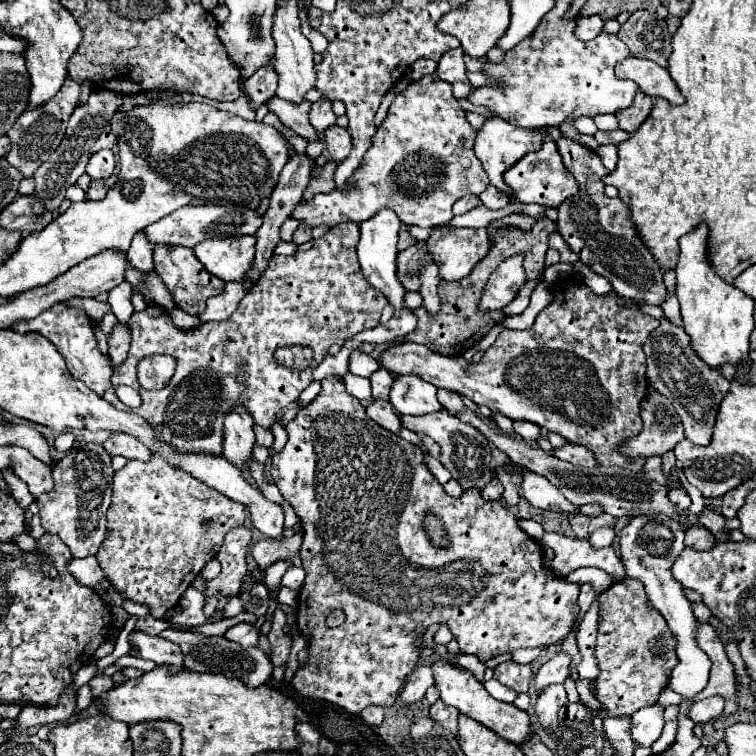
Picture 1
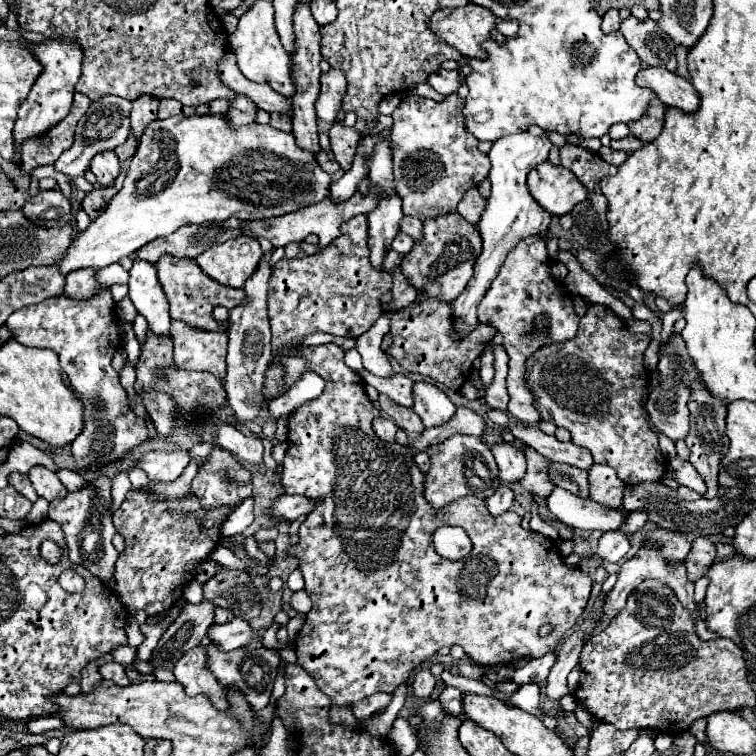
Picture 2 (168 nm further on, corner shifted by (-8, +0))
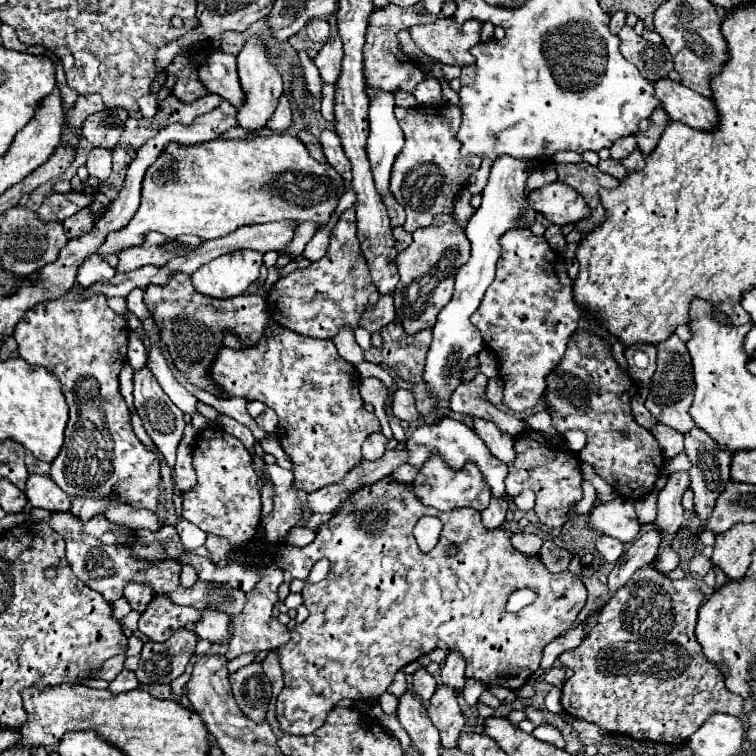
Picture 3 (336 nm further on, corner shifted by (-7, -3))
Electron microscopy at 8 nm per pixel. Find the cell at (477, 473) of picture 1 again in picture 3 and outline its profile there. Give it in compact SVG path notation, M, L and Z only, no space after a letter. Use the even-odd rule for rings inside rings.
M431 457L423 465L423 469L417 473L417 477L413 481L413 491L415 491L415 497L423 505L435 507L439 511L453 511L453 509L461 509L461 507L471 507L471 509L483 511L491 499L489 489L483 483L483 477L481 477L481 471L477 469L477 465L469 463L461 471L453 471L439 457Z

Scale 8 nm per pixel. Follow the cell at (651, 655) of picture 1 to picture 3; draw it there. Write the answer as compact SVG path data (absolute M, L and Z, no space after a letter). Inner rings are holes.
M653 565L637 569L631 581L603 605L603 617L599 617L599 625L595 625L587 639L577 649L565 651L559 657L563 667L573 669L573 677L567 679L561 689L561 705L565 713L597 723L609 733L665 745L685 743L713 713L729 713L745 719L743 699L725 689L721 671L703 657L695 637L701 603L703 593L693 577L671 581Z

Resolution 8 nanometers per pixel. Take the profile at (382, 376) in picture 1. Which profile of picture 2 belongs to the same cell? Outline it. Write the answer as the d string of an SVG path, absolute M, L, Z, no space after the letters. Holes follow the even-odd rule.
M364 372L364 382L374 386L380 394L386 394L388 398L392 398L396 404L400 406L412 406L412 386L414 382L410 378L406 378L404 374L394 374L390 378L378 378L374 374Z

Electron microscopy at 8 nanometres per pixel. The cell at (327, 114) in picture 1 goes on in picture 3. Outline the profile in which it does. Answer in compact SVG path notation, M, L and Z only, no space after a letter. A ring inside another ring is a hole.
M333 37L327 41L321 51L315 55L313 63L321 71L321 79L325 83L335 83L339 73L341 73L341 59L343 59L343 49L341 49L341 39Z

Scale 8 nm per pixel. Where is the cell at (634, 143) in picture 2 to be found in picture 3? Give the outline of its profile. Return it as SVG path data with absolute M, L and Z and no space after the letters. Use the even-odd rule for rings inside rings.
M635 149L627 159L623 159L621 161L621 165L631 173L631 171L639 171L639 169L643 169L643 165L645 165L645 155L639 151L639 149Z

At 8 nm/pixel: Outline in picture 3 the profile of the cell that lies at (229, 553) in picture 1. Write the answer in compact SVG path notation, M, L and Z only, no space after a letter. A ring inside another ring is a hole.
M179 629L165 643L147 641L141 651L141 665L135 671L137 681L143 685L171 683L173 679L183 675L195 645L197 635L187 629Z

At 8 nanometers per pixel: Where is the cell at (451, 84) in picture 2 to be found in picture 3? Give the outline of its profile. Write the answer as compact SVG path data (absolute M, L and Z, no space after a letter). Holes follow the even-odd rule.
M427 77L425 81L421 81L415 91L413 91L415 99L419 105L437 105L441 99L441 85L437 79Z

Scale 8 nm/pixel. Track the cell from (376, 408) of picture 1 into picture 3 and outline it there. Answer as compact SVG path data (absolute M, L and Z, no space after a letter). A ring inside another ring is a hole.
M373 433L371 437L367 437L367 441L363 443L363 449L361 449L363 461L375 461L375 459L383 457L385 445L387 445L387 439L381 433Z

